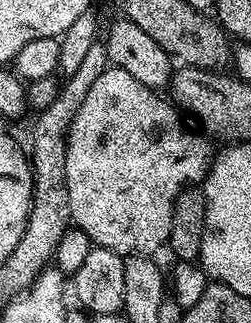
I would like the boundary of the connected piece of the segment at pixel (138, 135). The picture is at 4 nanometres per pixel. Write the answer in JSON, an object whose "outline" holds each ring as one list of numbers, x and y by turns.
{"outline":[[111,66,101,76,97,76,97,81,93,88,89,88,85,100,81,104,77,116,71,121,71,127,67,133,67,147,65,148,65,184,69,188,69,208,71,209,71,220,81,232,85,232,91,241,92,247,100,250,111,250,120,256,151,256,168,245,167,237,171,231,171,208,175,205,177,196,181,191,194,187,202,183,207,177,207,171,210,170,212,161,217,153,212,139,206,133,198,129,190,130,182,122,180,111,166,97,163,99,162,93,151,90,141,80,133,80,129,72,125,72,120,66]]}

